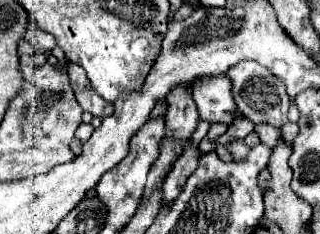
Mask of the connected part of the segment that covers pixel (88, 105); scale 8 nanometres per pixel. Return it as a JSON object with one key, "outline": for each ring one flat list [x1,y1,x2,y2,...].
{"outline":[[67,60,67,68,69,68,69,84,77,96,77,102,81,104,83,112,89,112,93,116,105,118,109,114,113,114,113,104,103,100,89,84,85,70,79,64,73,64]]}

